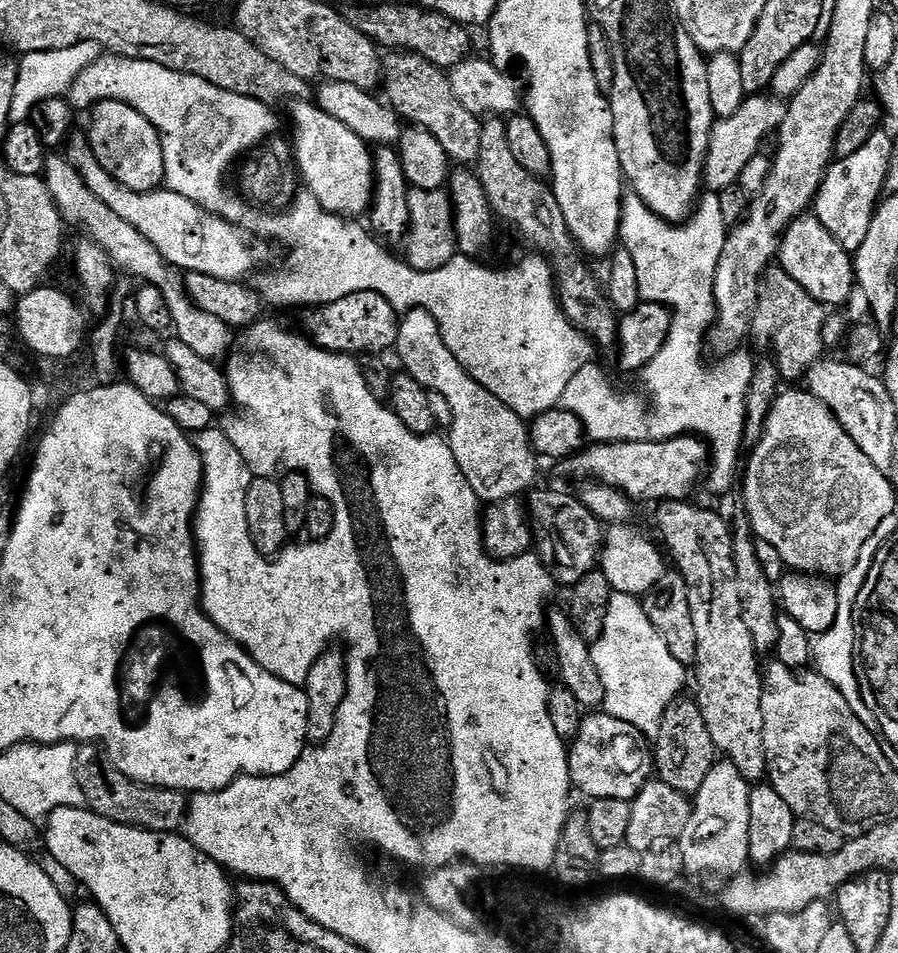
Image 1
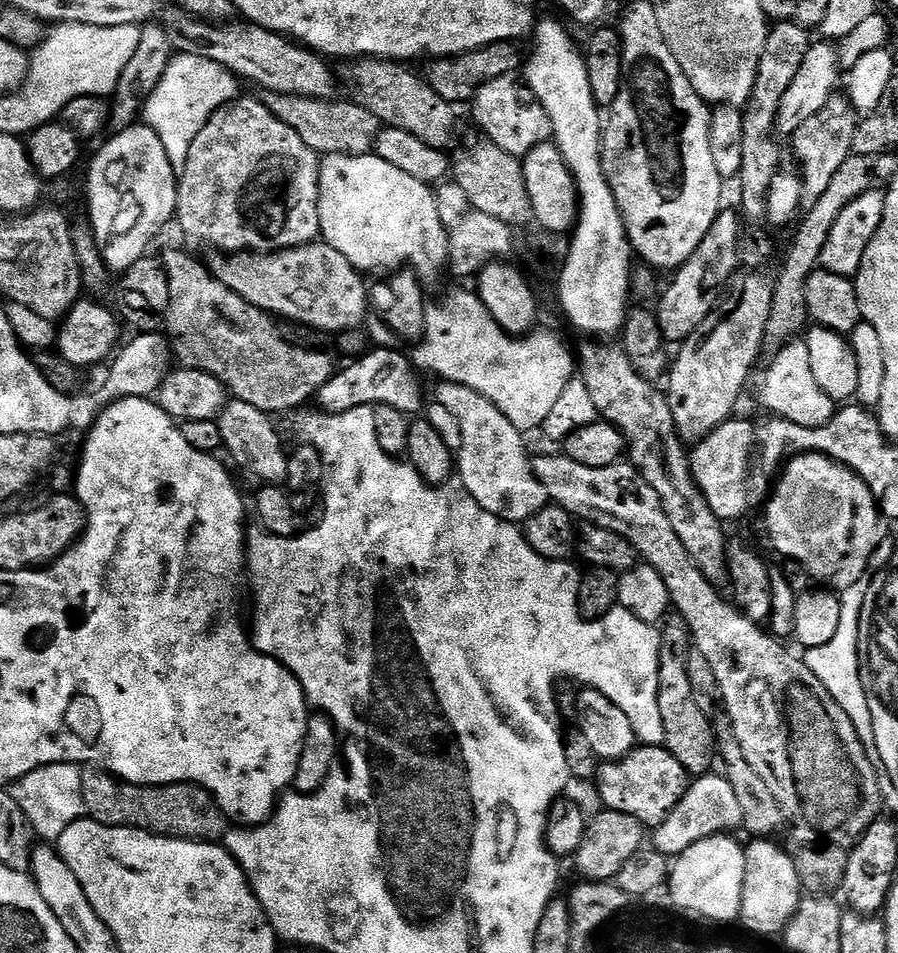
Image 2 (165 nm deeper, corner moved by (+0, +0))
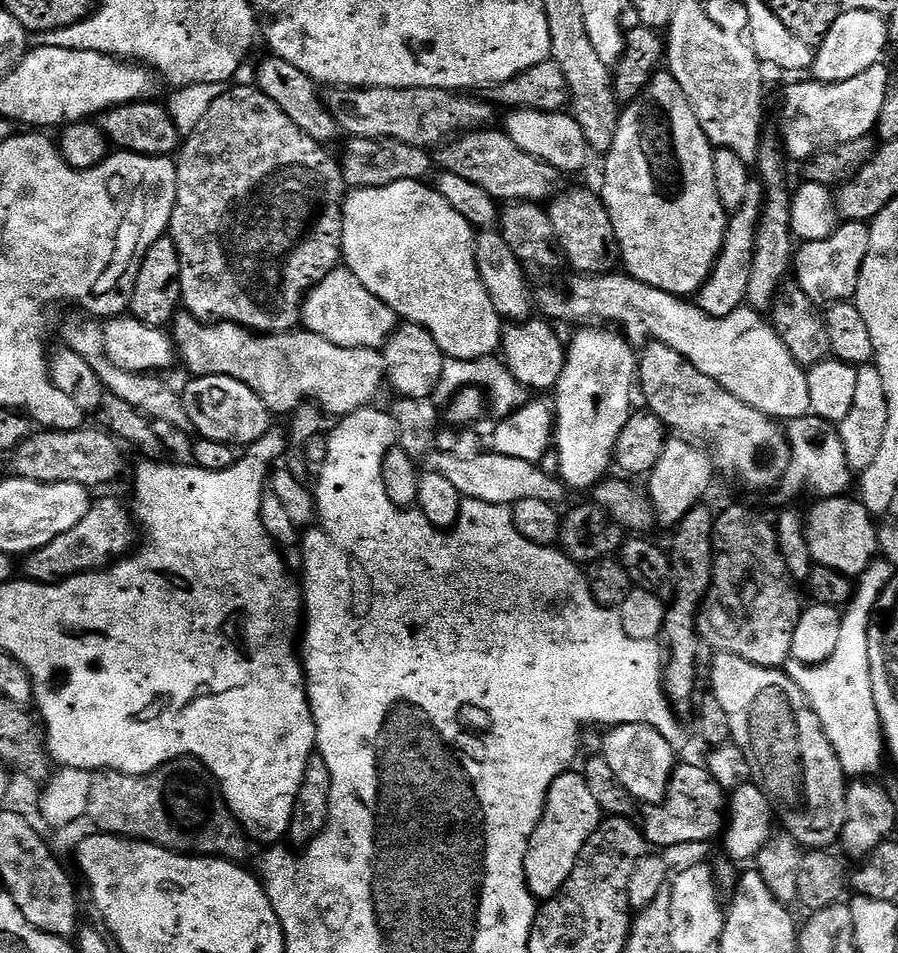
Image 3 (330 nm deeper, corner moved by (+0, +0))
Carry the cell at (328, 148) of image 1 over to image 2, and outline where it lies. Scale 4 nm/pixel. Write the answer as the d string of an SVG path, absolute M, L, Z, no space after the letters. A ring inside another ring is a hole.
M380 156L323 157L318 212L323 243L338 250L361 273L388 274L407 266L421 281L429 282L445 271L449 229L440 217L435 191Z

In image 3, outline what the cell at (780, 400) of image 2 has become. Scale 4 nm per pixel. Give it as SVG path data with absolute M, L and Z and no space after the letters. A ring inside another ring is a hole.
M576 274L571 278L564 292L544 292L541 296L539 293L539 311L541 308L548 312L544 314L549 321L565 320L575 326L618 326L624 339L633 346L643 346L649 341L665 344L702 370L706 378L714 378L734 398L777 422L811 413L807 371L791 356L772 324L763 324L760 321L763 319L747 307L715 320L705 316L695 303L646 286L627 274Z

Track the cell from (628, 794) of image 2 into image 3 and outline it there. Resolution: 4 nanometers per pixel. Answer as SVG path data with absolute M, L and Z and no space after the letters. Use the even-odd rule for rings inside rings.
M677 763L663 804L647 809L642 831L656 850L680 848L683 844L700 844L721 835L726 827L726 793L708 773L707 767Z

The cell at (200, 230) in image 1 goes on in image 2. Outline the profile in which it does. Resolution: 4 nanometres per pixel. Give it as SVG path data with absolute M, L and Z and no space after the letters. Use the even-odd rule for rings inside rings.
M317 242L281 252L242 252L227 258L220 254L213 257L212 275L234 290L234 294L273 317L285 316L296 324L304 323L320 332L343 334L359 329L359 324L365 323L364 315L370 312L370 292L366 284L364 288L365 277L329 244Z

